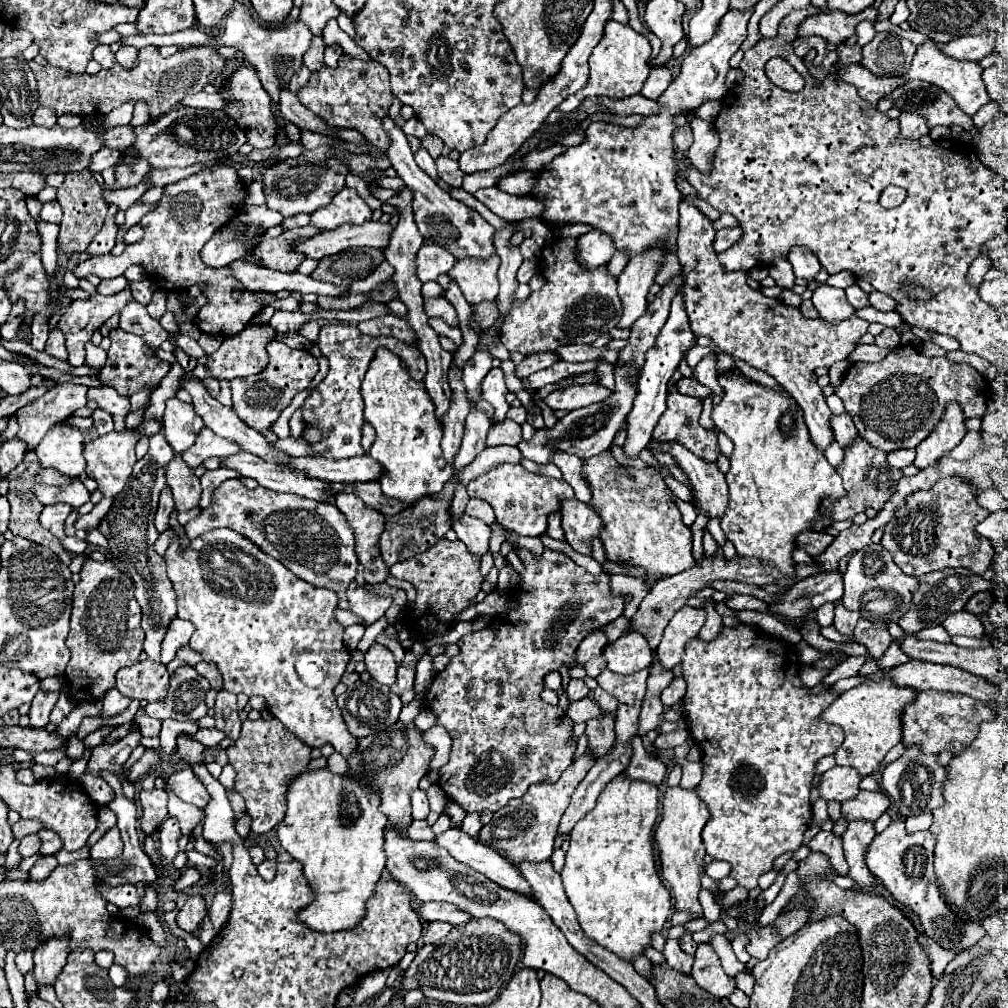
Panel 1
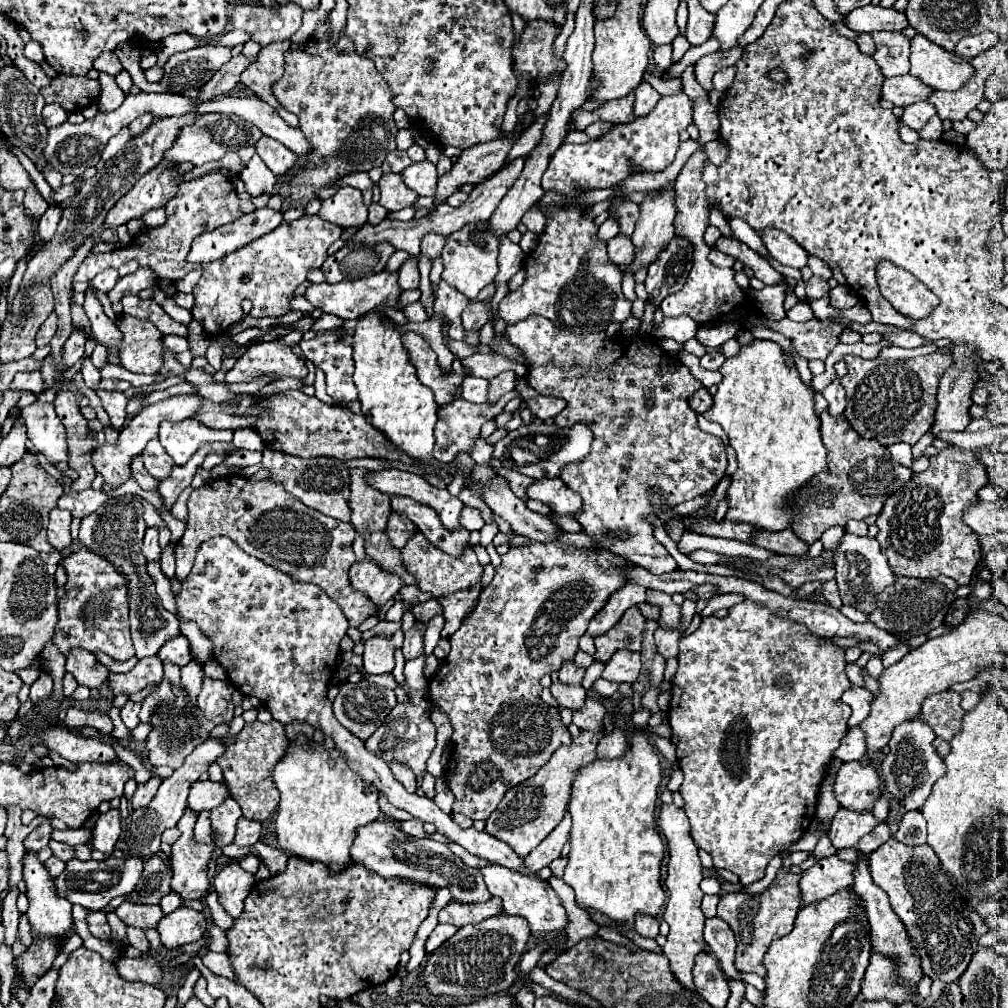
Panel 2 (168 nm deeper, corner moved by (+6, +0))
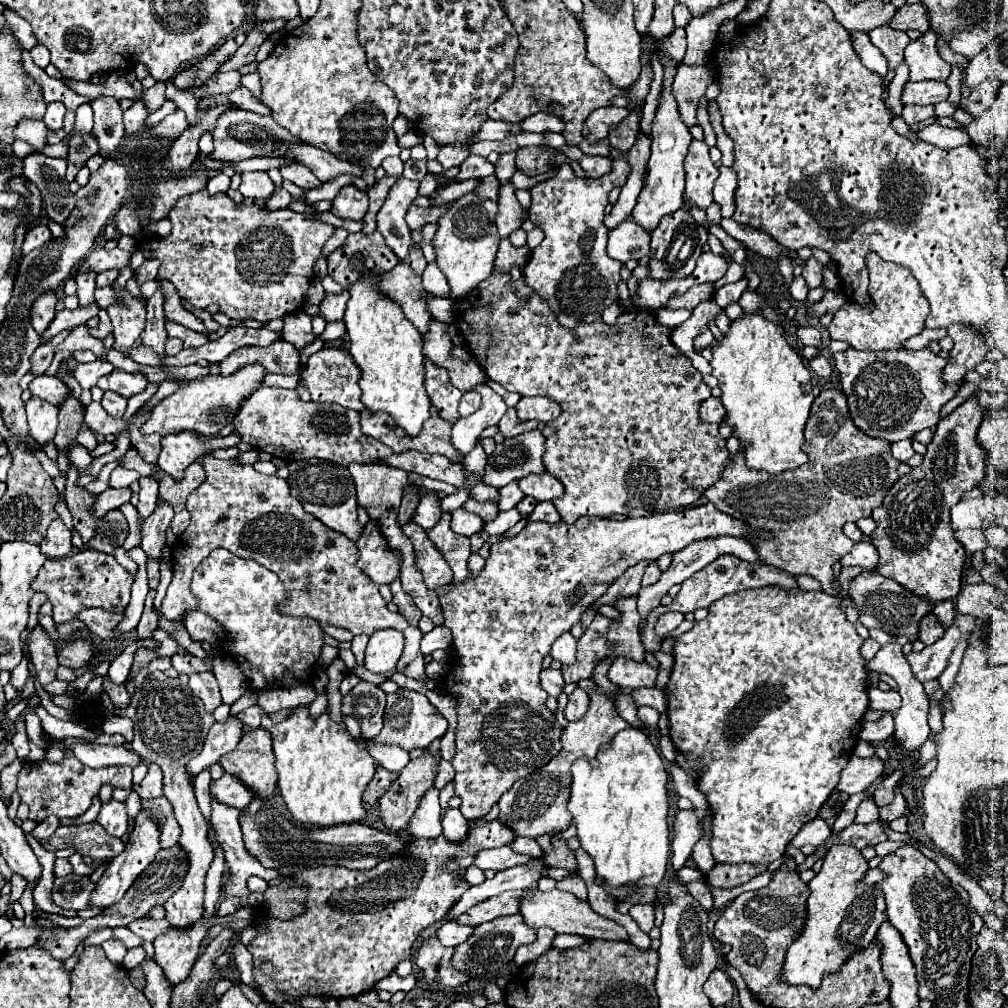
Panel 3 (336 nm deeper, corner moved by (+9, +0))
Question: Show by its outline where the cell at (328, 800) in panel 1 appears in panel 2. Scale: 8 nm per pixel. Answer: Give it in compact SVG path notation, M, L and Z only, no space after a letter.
M298 738L298 744L288 748L272 776L280 790L276 816L278 848L308 862L322 862L332 874L352 866L350 848L356 838L356 828L374 822L380 814L376 788L352 772L338 750L326 752L324 746L308 744L306 738Z

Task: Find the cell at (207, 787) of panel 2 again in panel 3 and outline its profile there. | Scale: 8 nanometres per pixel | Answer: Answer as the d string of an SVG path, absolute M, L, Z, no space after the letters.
M225 774L223 778L211 782L211 794L215 800L227 804L227 806L233 806L233 808L247 808L255 798L257 794L247 788L239 778L235 778L233 774Z

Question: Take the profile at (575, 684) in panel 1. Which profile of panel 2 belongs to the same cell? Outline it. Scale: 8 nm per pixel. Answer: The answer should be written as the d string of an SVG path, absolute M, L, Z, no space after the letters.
M564 662L564 666L558 672L558 678L562 684L568 686L582 686L582 678L584 678L584 668L574 666L574 662Z

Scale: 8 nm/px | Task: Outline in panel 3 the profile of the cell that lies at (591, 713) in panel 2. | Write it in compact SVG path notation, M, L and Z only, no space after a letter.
M575 688L571 694L569 694L569 702L565 706L565 718L567 720L579 720L581 716L585 716L589 708L589 696L583 688Z

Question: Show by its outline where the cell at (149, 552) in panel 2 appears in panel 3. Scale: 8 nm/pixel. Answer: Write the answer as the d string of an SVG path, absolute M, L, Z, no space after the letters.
M159 560L147 562L147 574L149 574L149 590L157 590L157 586L159 586Z

